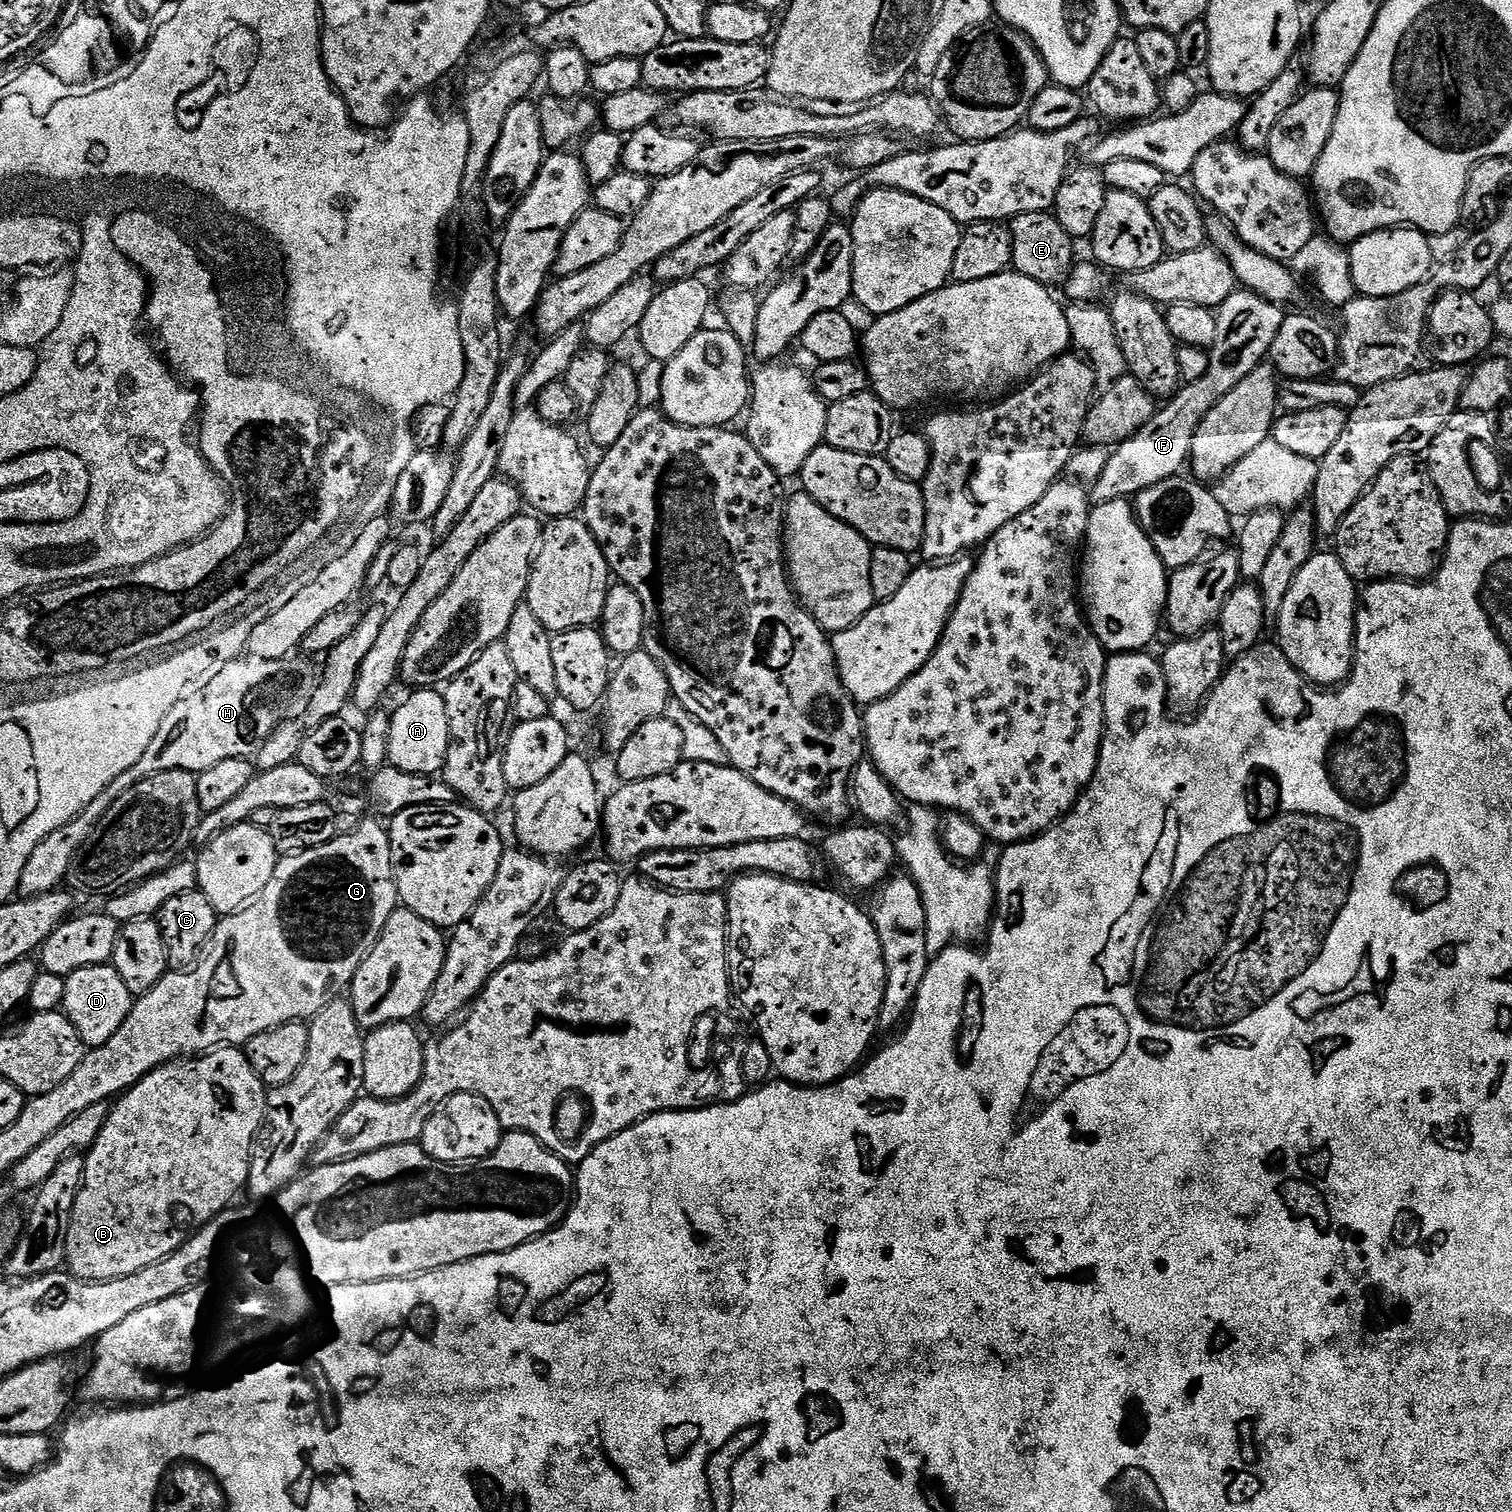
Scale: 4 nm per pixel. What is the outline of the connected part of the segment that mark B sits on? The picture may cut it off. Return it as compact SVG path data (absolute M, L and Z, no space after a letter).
M221 1046L211 1052L205 1052L199 1056L181 1058L179 1060L172 1061L170 1064L162 1064L159 1068L153 1070L153 1072L146 1074L143 1078L141 1078L134 1087L128 1089L127 1092L123 1093L123 1095L121 1095L119 1099L111 1105L108 1117L102 1126L102 1130L98 1134L98 1138L94 1141L91 1148L87 1149L86 1159L84 1162L84 1184L80 1187L78 1202L74 1202L72 1221L70 1222L70 1234L66 1238L67 1271L71 1272L72 1275L77 1276L80 1280L113 1280L114 1278L122 1278L126 1274L138 1274L138 1270L142 1270L146 1266L154 1266L154 1262L158 1262L162 1258L166 1258L170 1254L174 1254L174 1250L181 1248L185 1242L191 1238L192 1234L202 1227L203 1224L208 1224L216 1217L217 1214L219 1214L219 1212L222 1212L225 1208L229 1207L229 1205L235 1201L232 1199L234 1199L240 1191L242 1193L245 1191L248 1182L248 1171L252 1165L252 1148L257 1142L258 1133L261 1129L263 1129L267 1111L268 1092L266 1091L266 1086L258 1078L258 1074L254 1070L254 1066L250 1066L246 1053L236 1046Z

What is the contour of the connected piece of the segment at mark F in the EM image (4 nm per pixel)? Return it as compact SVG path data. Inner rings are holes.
M1237 290L1222 302L1216 312L1218 330L1214 337L1214 346L1207 349L1210 366L1206 369L1206 378L1198 378L1198 382L1184 384L1175 396L1171 397L1155 414L1126 442L1115 445L1114 451L1106 462L1106 470L1098 474L1098 482L1090 486L1090 500L1093 505L1109 504L1115 500L1134 498L1142 490L1150 490L1150 486L1158 486L1158 482L1166 482L1166 478L1181 475L1180 468L1189 463L1192 455L1192 443L1198 426L1210 414L1210 410L1250 370L1265 363L1269 359L1274 338L1278 338L1278 330L1282 330L1285 309L1278 304L1271 304L1266 298L1247 290Z

